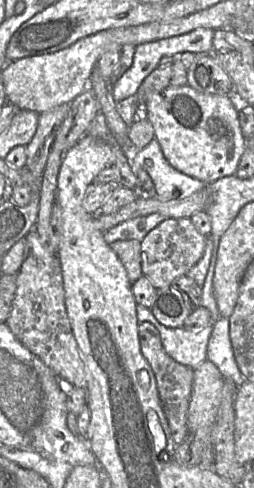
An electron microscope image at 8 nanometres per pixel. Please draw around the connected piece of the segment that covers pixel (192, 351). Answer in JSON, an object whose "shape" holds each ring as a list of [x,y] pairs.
{"shape":[[[139,304],[136,314],[138,323],[149,322],[158,330],[164,351],[175,362],[194,370],[207,359],[206,350],[212,324],[200,331],[167,328],[156,320],[150,309]]]}

